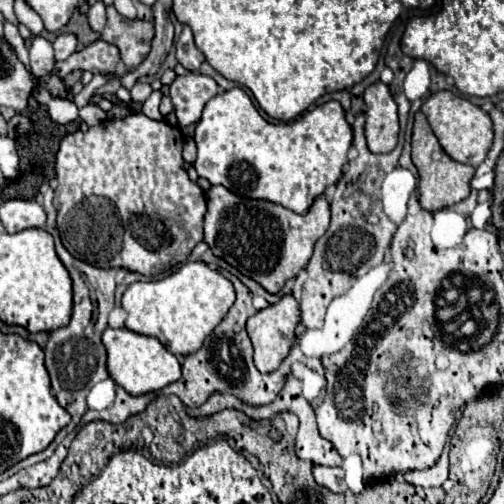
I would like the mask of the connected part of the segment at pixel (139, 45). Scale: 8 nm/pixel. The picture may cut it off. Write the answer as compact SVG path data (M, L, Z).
M108 6L108 24L100 38L118 46L124 66L132 68L148 56L150 42L154 38L154 24L144 20L128 20L120 16L114 6Z

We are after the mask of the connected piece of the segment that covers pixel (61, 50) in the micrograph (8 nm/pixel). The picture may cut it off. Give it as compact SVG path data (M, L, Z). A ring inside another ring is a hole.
M74 34L58 35L52 46L54 46L56 60L66 60L76 50L76 36Z

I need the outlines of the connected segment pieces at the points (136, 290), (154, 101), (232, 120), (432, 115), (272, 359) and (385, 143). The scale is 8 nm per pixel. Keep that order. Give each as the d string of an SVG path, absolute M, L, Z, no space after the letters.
M188 262L170 276L156 282L134 282L122 296L122 308L128 312L126 328L144 336L156 336L174 356L188 356L202 348L204 338L222 322L236 300L234 286L220 272L208 268L204 262Z
M160 91L152 92L149 99L146 100L146 102L143 103L142 105L143 114L148 116L149 118L152 118L153 120L158 120L158 121L164 120L164 116L162 116L162 114L160 114L159 111L159 105L162 97L163 97L162 92Z
M232 88L206 104L194 142L198 146L194 168L200 178L224 186L236 196L268 200L306 214L314 200L340 180L342 168L348 164L352 128L336 100L316 106L292 122L272 124L260 116L242 88Z
M442 90L438 94L432 94L424 102L422 112L426 114L428 124L430 124L432 132L436 134L440 146L452 160L470 164L474 168L484 162L484 158L492 146L492 140L494 140L494 130L492 130L492 118L482 108L474 106L472 102L468 102L464 98L454 96L452 92Z
M286 294L278 304L272 304L268 308L256 312L256 316L252 316L248 320L246 328L248 328L248 336L254 344L254 364L262 374L274 372L280 366L280 362L288 356L298 322L300 322L300 310L298 310L298 302L294 300L292 294Z
M376 82L364 92L366 140L374 154L392 152L398 142L398 106L384 82Z

